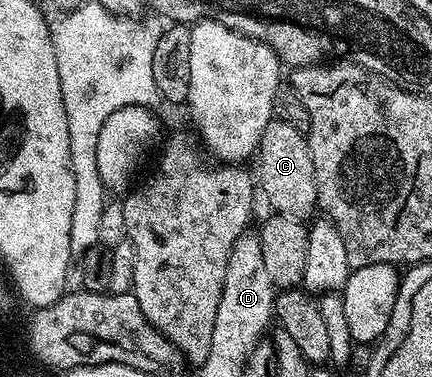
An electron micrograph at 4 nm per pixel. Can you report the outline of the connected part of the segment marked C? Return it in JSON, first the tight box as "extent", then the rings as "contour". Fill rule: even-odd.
{"extent":[257,117,319,220],"contour":[[[274,117],[269,121],[269,125],[265,125],[265,133],[261,133],[261,141],[257,148],[257,160],[259,159],[257,179],[261,184],[262,194],[264,191],[268,201],[271,202],[270,210],[274,214],[302,220],[316,214],[319,202],[317,181],[307,141],[308,136],[293,125],[289,125],[289,121],[281,121]]]}

